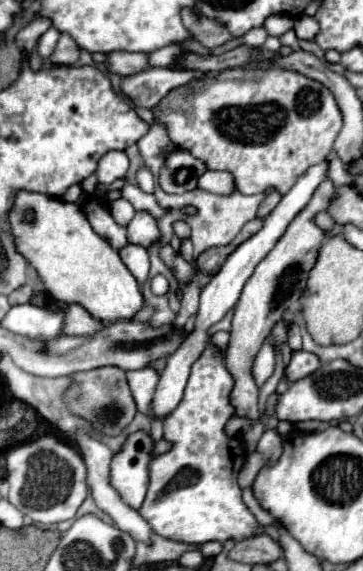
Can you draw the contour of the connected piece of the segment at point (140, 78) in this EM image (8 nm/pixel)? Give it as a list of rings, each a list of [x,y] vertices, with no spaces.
[[[151,67],[133,77],[123,77],[121,89],[127,97],[133,99],[137,107],[155,107],[163,97],[167,97],[173,89],[179,89],[201,73],[195,69],[167,69],[167,67]]]

